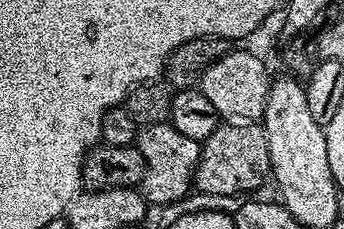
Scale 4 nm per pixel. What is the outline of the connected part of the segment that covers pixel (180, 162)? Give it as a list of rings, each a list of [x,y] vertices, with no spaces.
[[[164,121],[164,122],[156,122],[153,124],[153,126],[146,127],[145,130],[143,127],[143,129],[141,129],[139,133],[137,133],[134,145],[136,150],[142,154],[142,160],[144,161],[144,175],[142,176],[142,180],[140,181],[138,189],[140,193],[143,194],[145,202],[151,204],[153,207],[168,206],[171,204],[171,202],[176,202],[179,200],[179,198],[184,198],[187,196],[188,186],[190,190],[190,183],[193,181],[196,172],[196,161],[197,159],[200,158],[201,143],[195,142],[194,140],[190,140],[190,136],[182,136],[182,132],[178,132],[171,126],[171,124],[169,124],[167,121]]]

